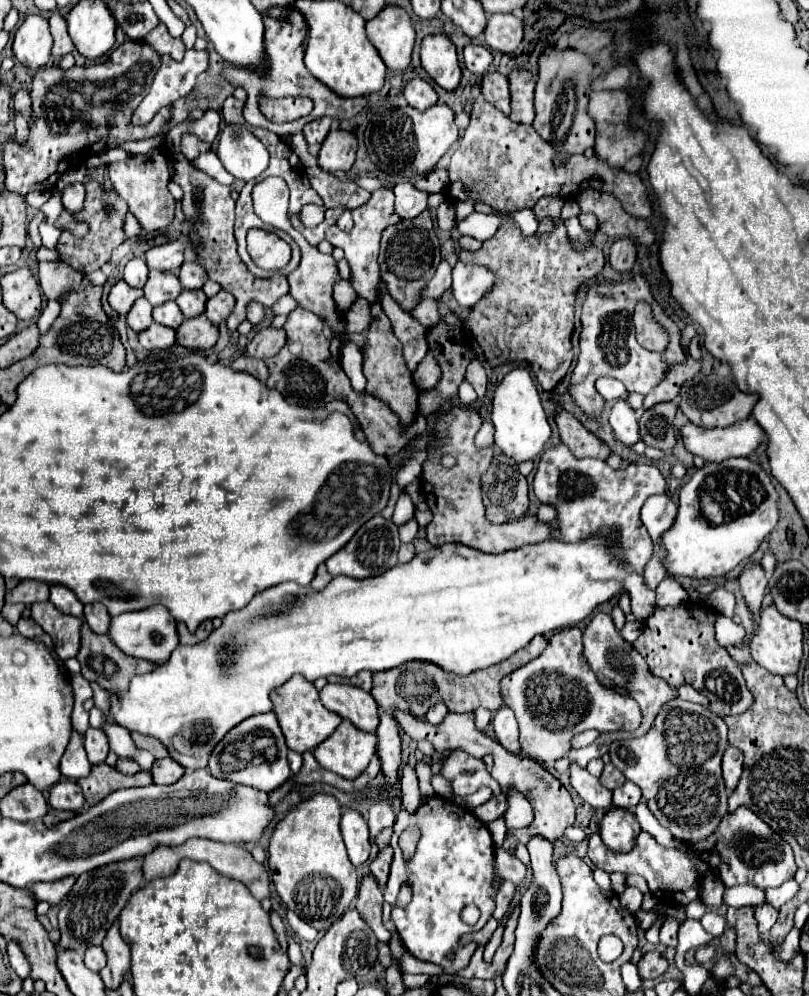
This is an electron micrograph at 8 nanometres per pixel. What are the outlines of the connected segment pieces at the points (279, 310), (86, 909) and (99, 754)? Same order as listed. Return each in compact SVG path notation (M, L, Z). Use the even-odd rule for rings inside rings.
M285 295L285 297L279 299L271 309L273 309L275 315L289 315L297 305L299 305L299 303L297 303L291 295Z
M143 857L117 861L111 865L103 865L93 873L83 873L77 877L71 893L67 895L61 911L59 911L59 931L61 931L61 949L77 949L85 951L87 945L101 945L111 921L115 921L125 907L127 899L133 891L141 887L143 881Z
M87 729L85 731L85 749L89 755L91 765L103 763L107 753L109 753L109 743L107 743L107 735L101 729Z

